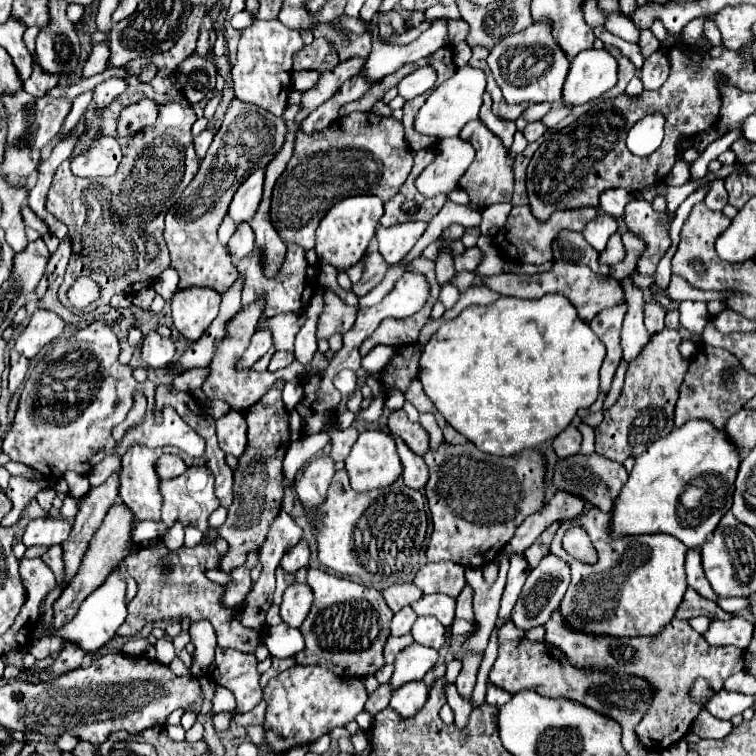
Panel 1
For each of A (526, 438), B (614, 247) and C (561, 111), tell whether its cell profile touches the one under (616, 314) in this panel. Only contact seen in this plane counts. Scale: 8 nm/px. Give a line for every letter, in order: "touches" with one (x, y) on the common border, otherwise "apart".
A: touches (604, 355)
B: apart
C: apart

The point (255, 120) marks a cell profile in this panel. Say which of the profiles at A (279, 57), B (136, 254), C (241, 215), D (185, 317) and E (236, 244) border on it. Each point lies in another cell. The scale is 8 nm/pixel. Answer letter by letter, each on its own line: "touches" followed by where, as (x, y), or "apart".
A: touches (258, 105)
B: touches (169, 209)
C: touches (240, 185)
D: touches (201, 286)
E: touches (230, 254)

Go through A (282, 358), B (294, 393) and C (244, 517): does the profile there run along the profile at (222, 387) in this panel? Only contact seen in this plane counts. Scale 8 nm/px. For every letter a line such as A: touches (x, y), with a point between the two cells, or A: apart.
A: touches (281, 368)
B: touches (291, 381)
C: touches (260, 399)

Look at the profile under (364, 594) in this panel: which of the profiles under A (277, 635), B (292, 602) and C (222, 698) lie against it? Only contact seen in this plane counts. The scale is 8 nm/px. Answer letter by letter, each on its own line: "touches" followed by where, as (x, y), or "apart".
A: touches (303, 639)
B: touches (311, 604)
C: apart

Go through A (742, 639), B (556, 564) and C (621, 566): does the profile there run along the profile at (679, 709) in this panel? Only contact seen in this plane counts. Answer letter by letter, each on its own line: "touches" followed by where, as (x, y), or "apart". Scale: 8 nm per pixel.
A: touches (720, 646)
B: touches (550, 617)
C: touches (608, 635)

